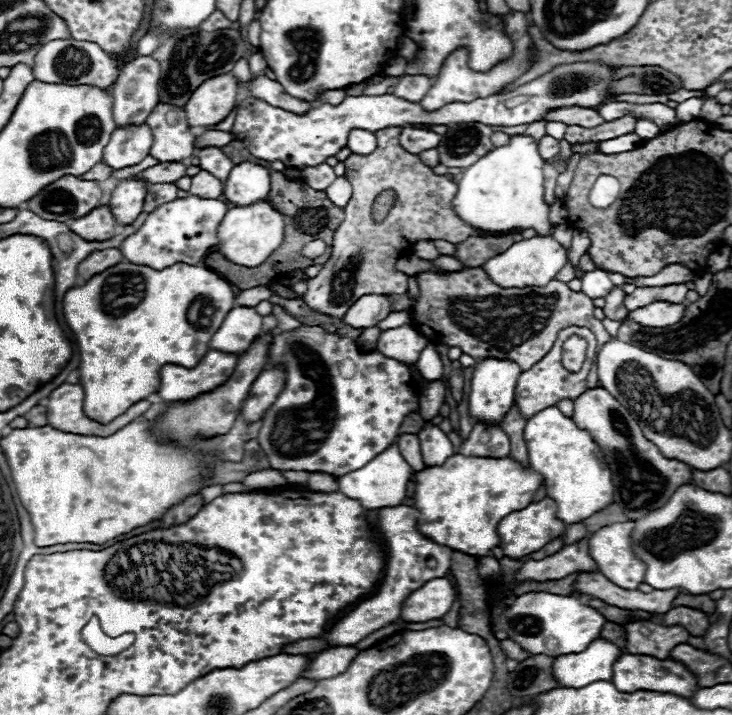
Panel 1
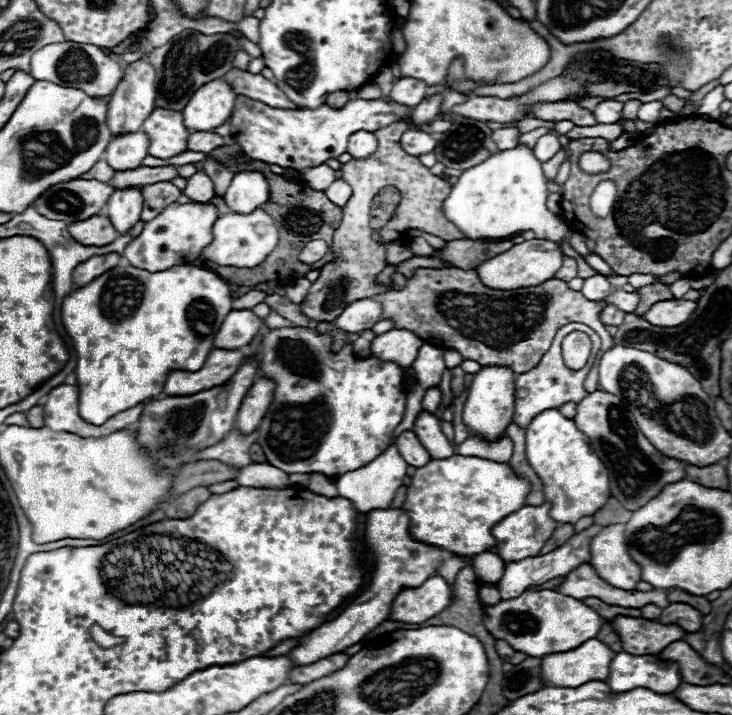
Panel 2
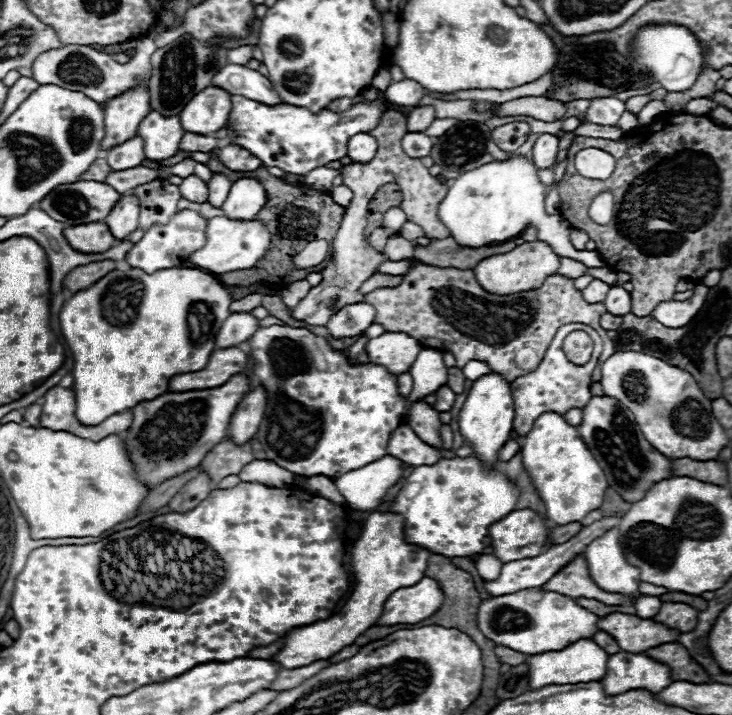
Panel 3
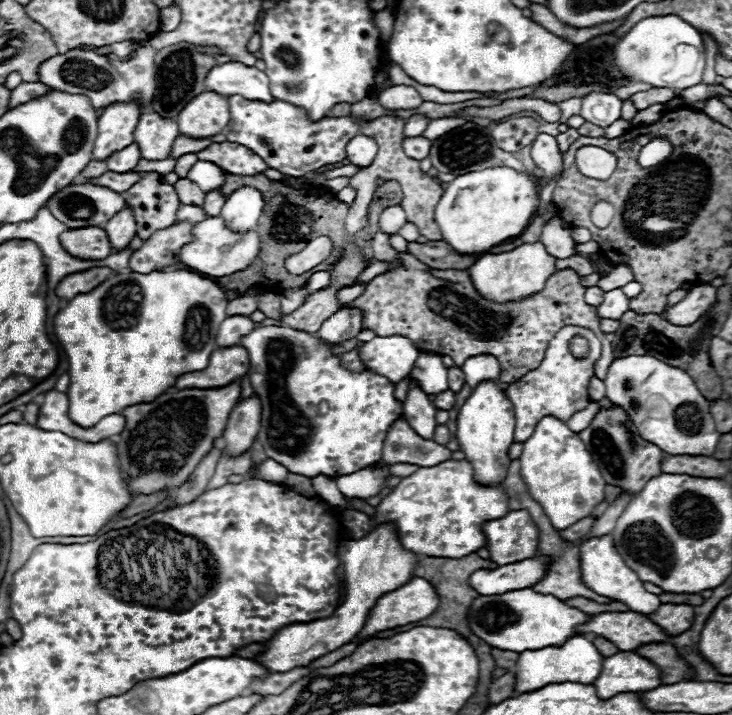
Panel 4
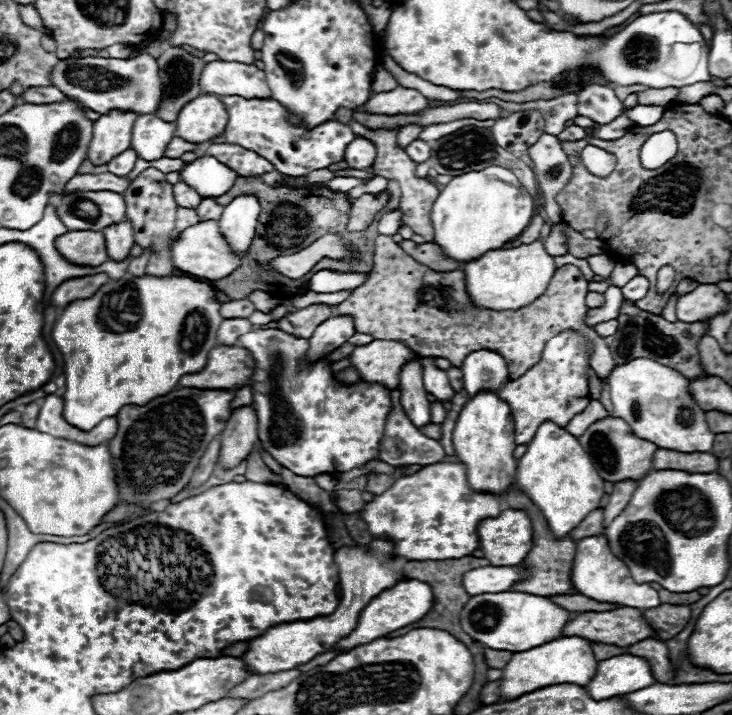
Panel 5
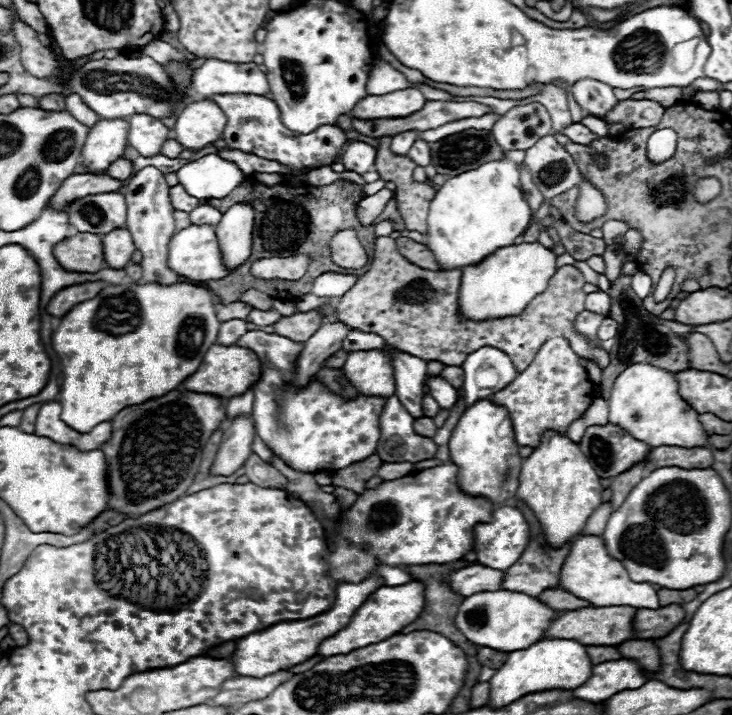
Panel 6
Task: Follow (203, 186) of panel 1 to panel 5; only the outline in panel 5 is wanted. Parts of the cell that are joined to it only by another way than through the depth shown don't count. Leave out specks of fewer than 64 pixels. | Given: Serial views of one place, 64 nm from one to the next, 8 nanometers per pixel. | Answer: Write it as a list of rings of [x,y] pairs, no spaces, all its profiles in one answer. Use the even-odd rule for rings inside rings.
[[[182,180],[174,184],[174,198],[176,198],[176,204],[184,208],[196,208],[202,202],[202,196]]]

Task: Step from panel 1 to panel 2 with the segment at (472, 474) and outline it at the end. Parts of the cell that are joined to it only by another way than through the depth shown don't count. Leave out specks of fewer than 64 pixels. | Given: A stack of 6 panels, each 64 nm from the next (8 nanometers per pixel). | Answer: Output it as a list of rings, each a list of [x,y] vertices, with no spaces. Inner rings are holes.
[[[454,454],[414,470],[402,508],[410,512],[410,532],[416,540],[472,556],[496,546],[492,528],[508,514],[524,508],[528,494],[530,482],[516,476],[508,462]]]

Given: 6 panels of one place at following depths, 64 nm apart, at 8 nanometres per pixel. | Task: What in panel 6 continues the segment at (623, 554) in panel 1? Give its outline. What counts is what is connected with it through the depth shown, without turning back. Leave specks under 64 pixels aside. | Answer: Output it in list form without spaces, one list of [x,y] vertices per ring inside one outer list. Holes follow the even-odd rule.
[[[580,536],[574,540],[568,560],[564,560],[562,572],[560,572],[560,586],[566,592],[572,592],[574,596],[588,600],[596,606],[632,606],[632,608],[660,608],[658,592],[648,582],[632,582],[628,578],[626,568],[614,560],[606,544],[600,536]]]

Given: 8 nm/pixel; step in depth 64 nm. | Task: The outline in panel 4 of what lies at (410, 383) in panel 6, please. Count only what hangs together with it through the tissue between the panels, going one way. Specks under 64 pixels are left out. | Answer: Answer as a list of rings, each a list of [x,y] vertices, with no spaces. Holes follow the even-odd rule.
[[[412,380],[408,398],[402,404],[404,404],[404,418],[416,430],[416,434],[426,440],[432,440],[436,428],[436,408],[428,400],[428,396],[418,388],[416,380]]]

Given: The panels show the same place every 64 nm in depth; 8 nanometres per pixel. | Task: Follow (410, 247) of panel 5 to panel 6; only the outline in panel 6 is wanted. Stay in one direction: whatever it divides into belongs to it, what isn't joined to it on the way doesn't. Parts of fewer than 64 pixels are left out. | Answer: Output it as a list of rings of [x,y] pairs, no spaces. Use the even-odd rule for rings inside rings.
[[[398,238],[398,240],[396,240],[396,246],[400,248],[400,252],[402,252],[412,264],[416,264],[416,266],[420,266],[420,268],[434,270],[434,272],[440,270],[438,262],[436,262],[436,258],[434,258],[434,254],[430,252],[428,246],[418,244],[418,242],[410,240],[410,238]]]

